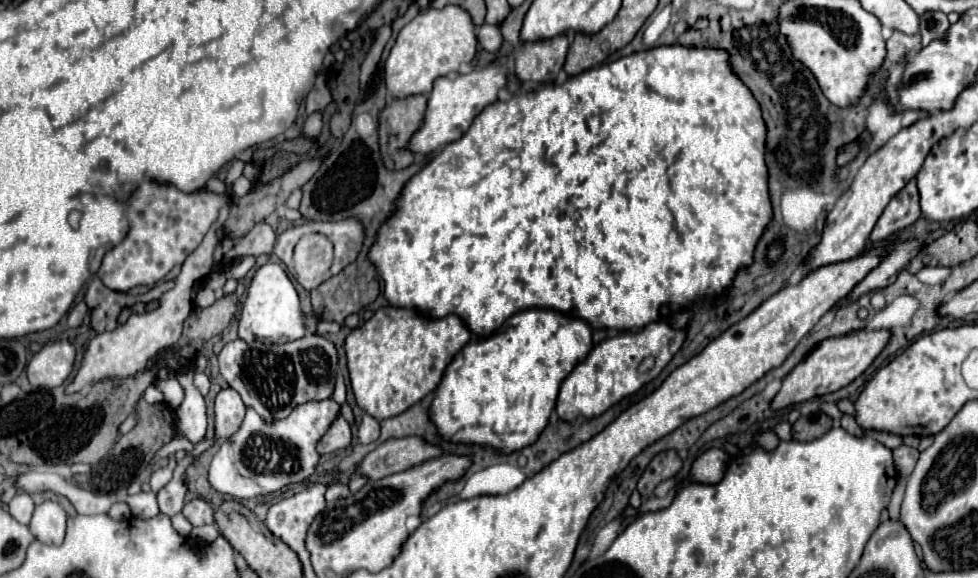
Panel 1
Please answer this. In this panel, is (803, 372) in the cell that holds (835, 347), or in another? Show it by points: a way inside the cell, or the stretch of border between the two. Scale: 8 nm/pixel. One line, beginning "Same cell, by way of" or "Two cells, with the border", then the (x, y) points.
Same cell, by way of (816, 358)

